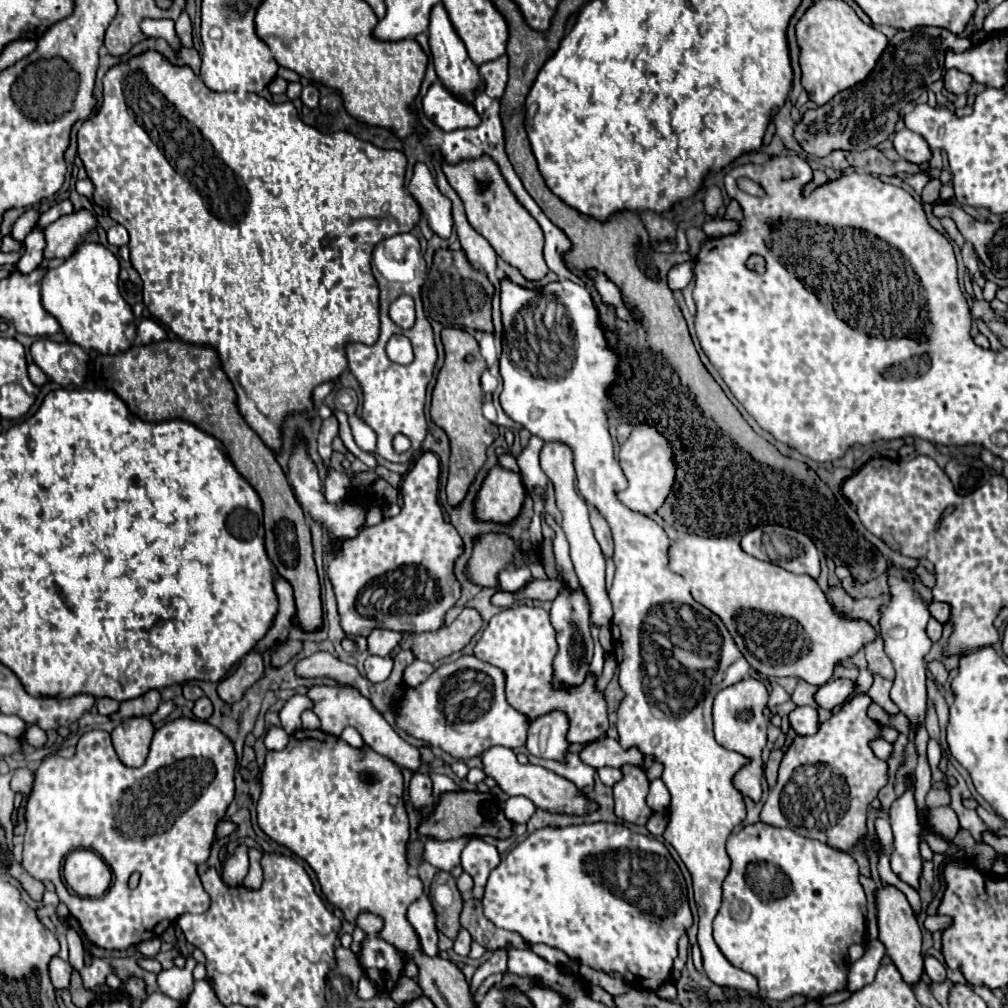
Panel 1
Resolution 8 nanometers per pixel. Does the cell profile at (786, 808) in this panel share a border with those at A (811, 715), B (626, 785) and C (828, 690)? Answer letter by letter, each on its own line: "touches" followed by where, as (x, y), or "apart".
A: touches (811, 735)
B: apart
C: touches (848, 698)

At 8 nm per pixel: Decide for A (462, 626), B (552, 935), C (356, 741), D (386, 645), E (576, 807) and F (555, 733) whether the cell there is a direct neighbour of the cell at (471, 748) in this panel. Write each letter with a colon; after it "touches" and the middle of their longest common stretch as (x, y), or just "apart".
A: touches (442, 660)
B: apart
C: apart
D: apart
E: touches (497, 745)
F: touches (527, 732)

